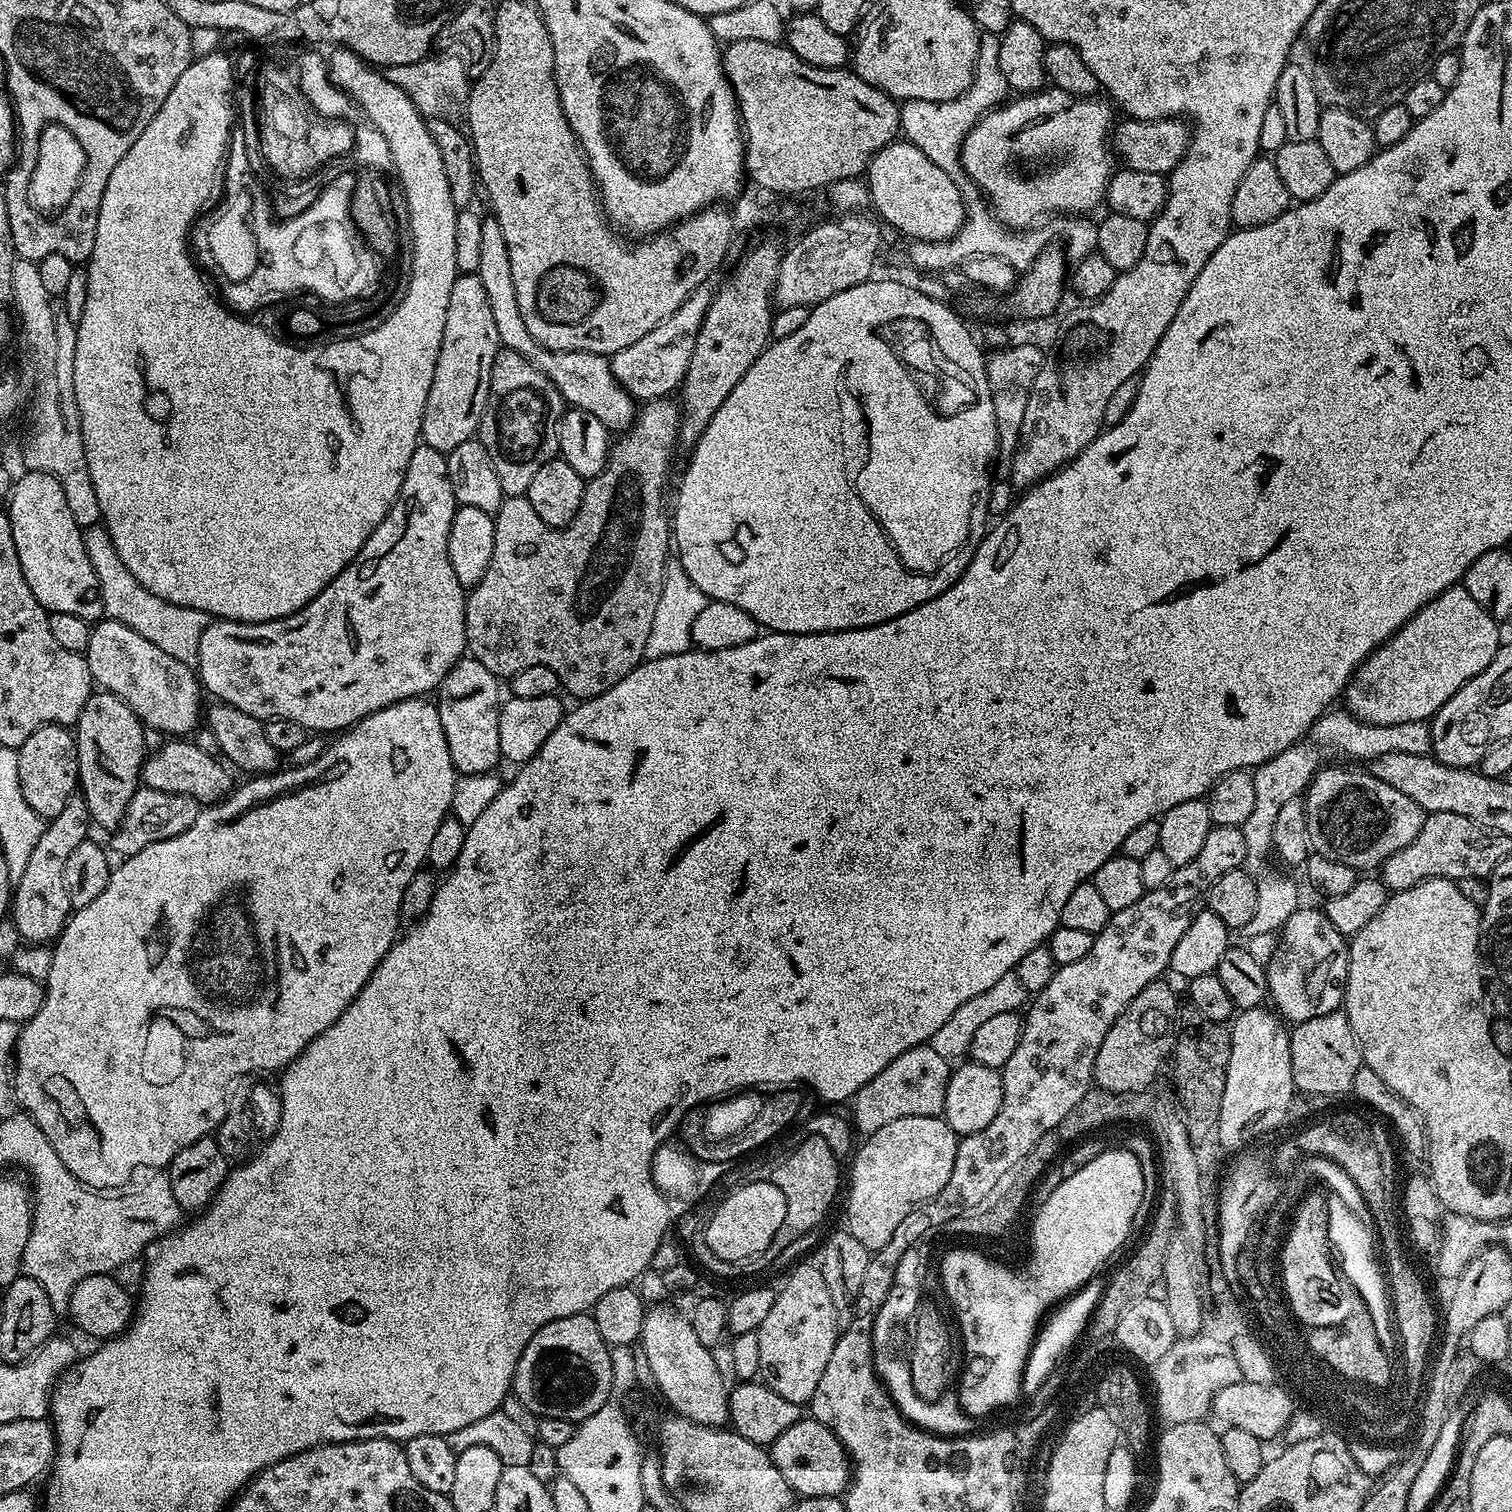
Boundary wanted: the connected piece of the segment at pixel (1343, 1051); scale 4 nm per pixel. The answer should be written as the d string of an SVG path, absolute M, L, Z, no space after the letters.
M1337 1010L1295 1025L1290 1032L1292 1087L1306 1095L1343 1094L1362 1064L1360 1041L1352 1033L1348 1017Z

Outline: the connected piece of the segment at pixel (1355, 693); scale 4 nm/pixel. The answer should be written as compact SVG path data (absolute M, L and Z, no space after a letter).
M1463 586L1446 589L1442 594L1438 594L1438 598L1422 606L1418 614L1411 616L1388 641L1375 648L1357 666L1350 682L1344 687L1343 707L1358 717L1363 724L1431 721L1436 711L1446 702L1450 702L1450 698L1454 698L1454 694L1458 694L1458 690L1462 690L1462 686L1466 686L1470 678L1482 674L1482 670L1490 666L1502 643L1500 628L1498 621L1486 609L1478 606L1478 602L1470 598Z

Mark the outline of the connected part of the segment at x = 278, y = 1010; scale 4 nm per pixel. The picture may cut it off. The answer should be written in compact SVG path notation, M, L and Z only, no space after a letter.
M428 698L403 700L397 704L386 706L374 714L370 714L365 720L353 724L351 728L339 733L338 738L333 740L325 752L314 759L314 762L310 762L309 765L288 766L271 774L253 775L251 778L245 779L248 781L241 788L239 785L235 790L229 792L223 800L209 804L201 810L194 822L194 826L190 826L190 830L182 830L182 834L178 834L174 838L154 842L150 846L146 846L146 850L138 850L138 854L121 859L119 861L120 865L117 863L113 867L110 878L106 882L106 890L102 890L102 894L98 894L98 898L94 898L94 902L75 909L72 915L69 916L67 924L64 925L64 929L56 937L52 948L50 974L44 984L42 1010L38 1010L38 1014L34 1014L34 1018L30 1018L27 1024L20 1028L20 1037L16 1039L12 1087L14 1089L15 1103L19 1107L21 1104L24 1107L21 1109L31 1116L32 1121L42 1130L42 1134L46 1134L46 1138L50 1142L50 1146L54 1146L58 1158L62 1158L62 1166L66 1166L66 1170L70 1170L70 1174L74 1174L74 1178L78 1178L80 1183L87 1186L87 1188L93 1190L123 1189L125 1187L123 1184L139 1168L152 1168L148 1170L163 1169L176 1157L178 1150L186 1150L186 1146L190 1146L195 1140L201 1140L203 1136L215 1133L218 1127L217 1121L214 1122L208 1119L211 1118L212 1111L215 1108L223 1109L225 1107L226 1093L229 1091L228 1080L234 1079L235 1076L244 1076L247 1072L277 1071L276 1073L279 1073L287 1068L292 1061L299 1058L302 1052L306 1050L308 1043L314 1038L318 1038L318 1034L322 1034L332 1026L344 1013L346 1006L350 1006L350 1002L354 1002L354 998L362 990L362 986L366 986L370 974L374 974L378 962L382 962L384 955L396 943L398 939L396 927L400 928L402 924L399 918L399 906L402 903L402 896L405 893L406 886L409 885L416 872L425 867L434 833L452 810L454 786L458 779L458 773L454 762L450 758L450 746L446 746L446 734L442 730L442 722L438 718L435 703Z

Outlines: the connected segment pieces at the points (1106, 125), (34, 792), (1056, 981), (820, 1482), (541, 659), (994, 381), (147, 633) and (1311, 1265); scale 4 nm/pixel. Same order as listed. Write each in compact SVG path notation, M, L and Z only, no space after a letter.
M1051 86L1038 92L1020 94L1012 99L1001 104L998 108L993 108L991 112L987 112L970 130L970 134L966 134L964 144L960 147L960 167L963 168L964 175L975 182L977 188L986 197L986 203L991 208L992 213L1009 230L1027 230L1053 214L1092 214L1088 212L1094 211L1099 204L1105 203L1108 183L1114 171L1114 165L1112 165L1114 149L1110 143L1110 133L1114 127L1114 119L1112 120L1113 105L1107 99L1104 99L1104 101L1100 100L1101 98L1077 98L1071 96L1069 92L1063 92L1061 88Z
M47 724L34 730L18 749L18 782L22 798L26 798L34 814L43 816L45 821L62 814L62 806L77 795L80 783L75 735L63 724Z
M1213 826L1210 834L1206 834L1202 850L1198 850L1198 855L1186 862L1186 866L1173 871L1165 888L1145 891L1144 896L1134 902L1134 906L1126 906L1126 910L1114 912L1104 929L1095 933L1092 949L1090 954L1086 954L1086 958L1057 967L1050 986L1035 993L1034 999L1027 1005L1026 1015L1023 1017L1022 1038L1014 1054L1010 1054L1010 1062L1006 1062L1000 1072L1004 1091L1002 1106L998 1114L994 1114L994 1122L990 1122L986 1130L978 1130L978 1134L970 1134L960 1140L960 1149L954 1162L954 1174L950 1174L950 1182L946 1182L940 1195L927 1209L930 1223L936 1224L939 1220L939 1224L947 1222L955 1214L980 1205L981 1201L986 1200L987 1196L991 1196L995 1191L998 1182L1006 1178L1006 1174L1010 1174L1010 1166L1019 1151L1018 1142L1033 1144L1046 1133L1059 1129L1062 1118L1066 1118L1066 1114L1070 1114L1070 1110L1074 1110L1074 1106L1078 1106L1078 1102L1082 1102L1082 1098L1088 1095L1093 1087L1092 1067L1098 1055L1098 1048L1110 1026L1114 1025L1118 1016L1130 1006L1130 1002L1134 1001L1135 996L1144 987L1164 976L1163 972L1166 972L1170 962L1170 954L1174 954L1174 946L1178 946L1178 938L1182 938L1186 926L1190 926L1190 922L1205 903L1208 887L1222 874L1241 867L1245 861L1246 838L1243 831L1240 828Z
M802 1418L778 1434L778 1438L770 1446L770 1455L774 1466L782 1473L782 1478L791 1486L797 1497L806 1496L840 1496L847 1489L852 1478L852 1469L848 1459L848 1451L842 1442L822 1422L811 1418Z
M661 398L641 403L636 413L636 421L615 437L604 469L585 483L580 513L565 528L552 528L546 522L542 522L534 506L530 506L527 495L503 497L500 508L494 513L496 529L490 566L486 574L482 574L482 582L470 589L464 602L466 648L471 659L482 662L482 666L486 666L486 670L490 670L497 678L511 678L518 674L518 670L526 670L526 666L550 666L550 670L558 674L561 689L576 696L577 701L589 700L610 690L610 686L618 686L618 682L622 682L622 678L626 678L630 670L642 663L646 638L650 638L650 626L654 626L654 610L658 610L658 598L662 598L664 571L670 563L670 516L667 511L664 513L664 487L668 484L672 451L678 448L680 417L680 405L675 399Z
M1030 342L1011 346L993 351L986 362L986 382L990 392L988 399L994 406L995 414L997 457L994 461L994 470L1002 478L1011 475L1012 458L1020 441L1029 391L1032 389L1041 366L1044 365L1046 355L1044 350Z
M103 523L83 529L83 534L86 554L90 554L90 566L94 566L98 599L104 607L104 616L130 626L130 630L134 630L134 634L142 634L142 638L146 638L146 642L151 642L153 646L158 646L158 650L163 650L166 654L171 654L173 658L178 658L178 662L189 666L196 665L198 642L202 638L204 627L210 623L209 617L193 608L174 606L174 602L166 602L162 598L158 598L158 594L150 594L150 590L146 590L146 586L142 586L142 582L138 582L138 578L134 578L134 574L130 574L130 570L126 570L122 558L118 558L118 550L114 550L110 534L104 528Z
M1318 1191L1303 1193L1287 1226L1288 1252L1282 1250L1282 1272L1288 1272L1288 1292L1292 1304L1296 1304L1294 1316L1304 1316L1312 1324L1332 1324L1348 1316L1356 1291L1338 1275L1334 1249L1328 1238L1328 1197Z

